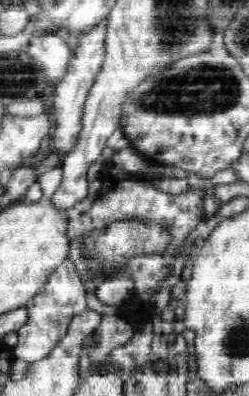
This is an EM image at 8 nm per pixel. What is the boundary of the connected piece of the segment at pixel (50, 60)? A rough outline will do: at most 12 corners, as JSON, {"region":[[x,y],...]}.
{"region":[[57,33],[33,37],[24,54],[55,84],[72,49]]}

